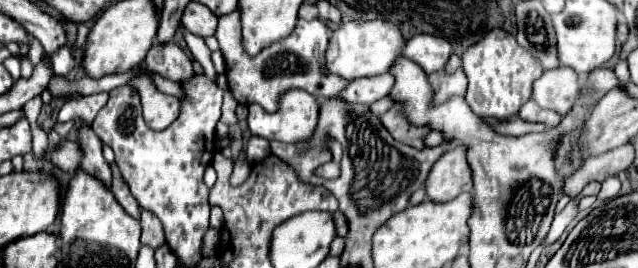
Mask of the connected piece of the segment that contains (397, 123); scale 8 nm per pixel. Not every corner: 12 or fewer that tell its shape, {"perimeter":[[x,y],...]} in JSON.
{"perimeter":[[399,106],[387,110],[381,124],[413,148],[423,148],[427,128],[411,126]]}

